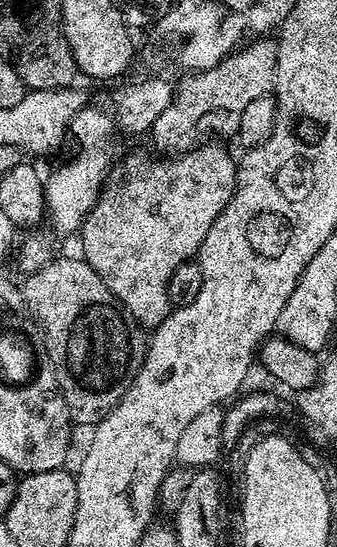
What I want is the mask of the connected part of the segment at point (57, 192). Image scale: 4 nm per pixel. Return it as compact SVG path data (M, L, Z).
M88 105L78 111L77 117L70 125L69 134L72 143L78 146L78 155L74 155L63 167L55 169L44 179L46 188L46 215L48 223L54 226L58 235L70 235L79 230L83 219L94 207L98 194L115 166L114 143L110 139L102 139L102 111L94 105Z

